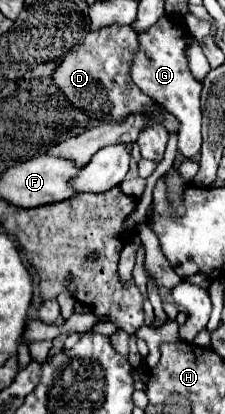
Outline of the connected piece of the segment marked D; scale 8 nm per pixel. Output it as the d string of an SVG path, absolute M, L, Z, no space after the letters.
M108 25L90 31L80 45L80 49L68 55L54 73L54 85L70 99L74 107L90 115L92 119L102 119L110 115L112 119L124 119L130 113L152 113L158 115L160 107L146 97L130 77L132 55L138 49L138 35L130 25Z

